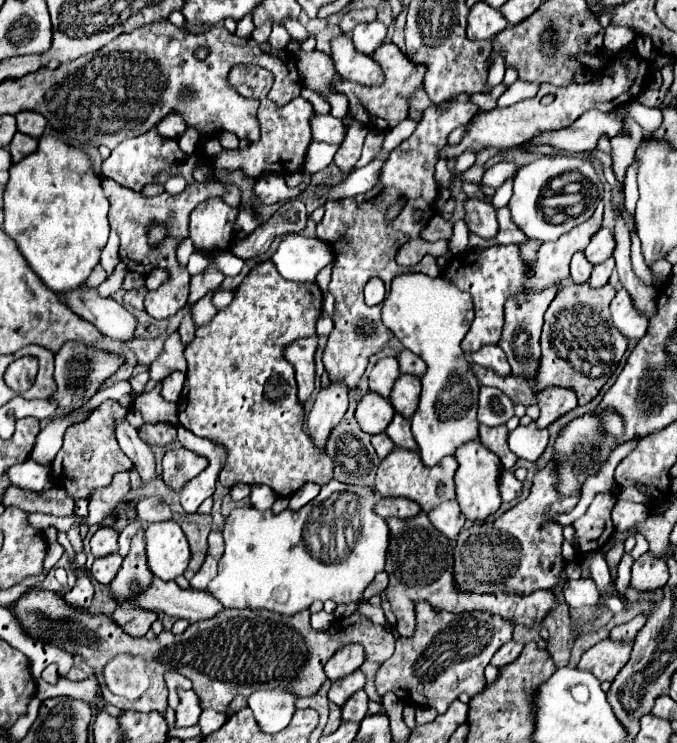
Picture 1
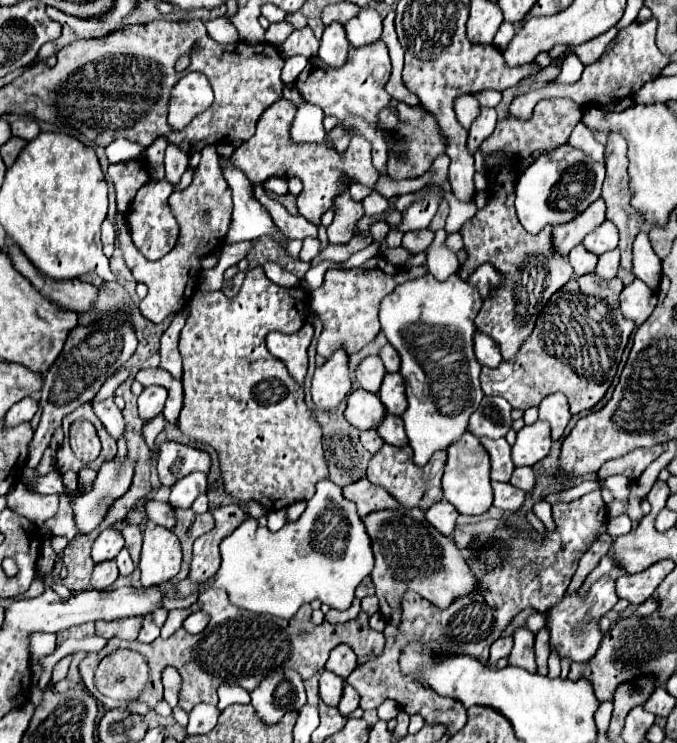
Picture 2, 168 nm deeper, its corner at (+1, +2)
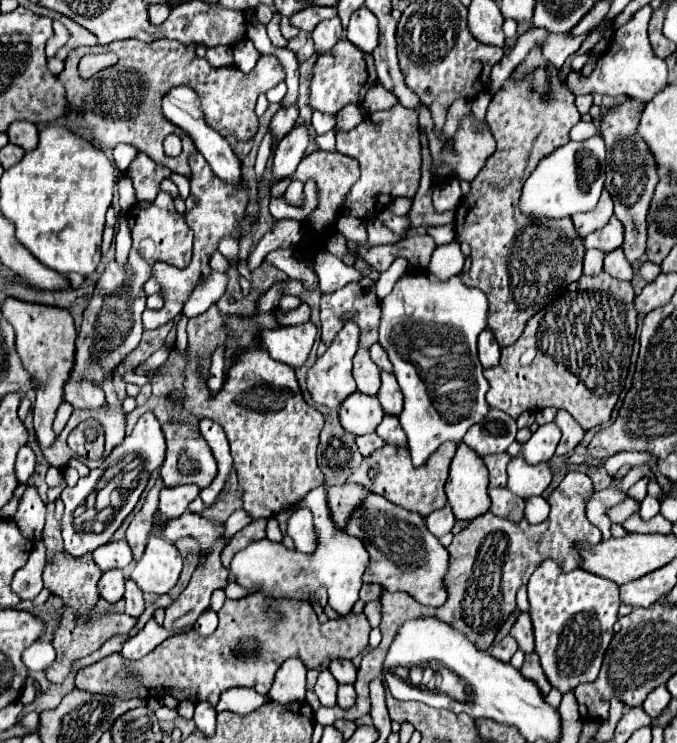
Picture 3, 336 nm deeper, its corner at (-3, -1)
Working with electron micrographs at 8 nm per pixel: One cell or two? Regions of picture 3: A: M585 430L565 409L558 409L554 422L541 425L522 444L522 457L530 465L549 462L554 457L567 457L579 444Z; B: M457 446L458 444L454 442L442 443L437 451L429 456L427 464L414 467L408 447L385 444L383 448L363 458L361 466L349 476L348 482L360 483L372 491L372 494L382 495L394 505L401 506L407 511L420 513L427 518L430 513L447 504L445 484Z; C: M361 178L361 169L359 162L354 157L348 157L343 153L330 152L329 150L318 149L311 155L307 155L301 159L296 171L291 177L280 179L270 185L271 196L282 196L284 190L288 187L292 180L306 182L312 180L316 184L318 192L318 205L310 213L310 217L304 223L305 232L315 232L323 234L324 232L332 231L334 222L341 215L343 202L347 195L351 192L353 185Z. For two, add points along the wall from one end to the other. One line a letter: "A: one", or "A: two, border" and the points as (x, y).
A: two, border (554, 421), (561, 434), (555, 448), (556, 456)
B: one
C: one

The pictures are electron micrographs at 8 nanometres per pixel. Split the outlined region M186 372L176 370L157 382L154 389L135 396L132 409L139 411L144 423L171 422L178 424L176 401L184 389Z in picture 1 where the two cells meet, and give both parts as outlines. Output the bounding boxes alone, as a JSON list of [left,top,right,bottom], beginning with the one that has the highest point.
[[161,370,186,403],[132,382,178,424]]

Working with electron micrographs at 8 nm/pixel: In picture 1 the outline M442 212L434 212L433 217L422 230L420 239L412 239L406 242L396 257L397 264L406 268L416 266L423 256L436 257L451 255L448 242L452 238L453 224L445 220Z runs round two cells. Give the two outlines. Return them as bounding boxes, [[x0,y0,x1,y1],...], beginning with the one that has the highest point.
[[421,212,453,242],[394,237,451,268]]

